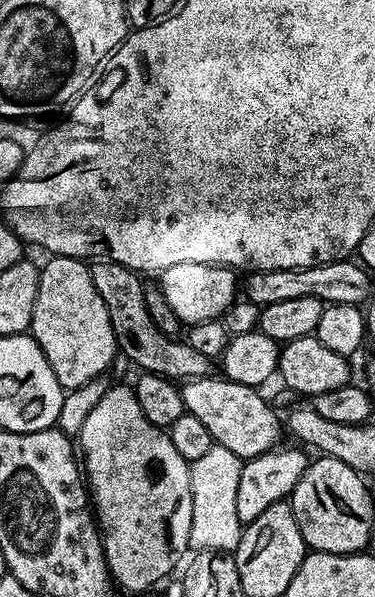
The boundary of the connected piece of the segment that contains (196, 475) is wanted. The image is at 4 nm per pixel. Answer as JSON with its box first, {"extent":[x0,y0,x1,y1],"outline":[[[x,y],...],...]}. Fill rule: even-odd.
{"extent":[189,444,244,552],"outline":[[[213,444],[205,455],[190,463],[190,496],[192,519],[190,520],[189,551],[226,550],[234,552],[240,543],[242,523],[238,520],[238,479],[242,476],[244,462],[230,448]]]}

